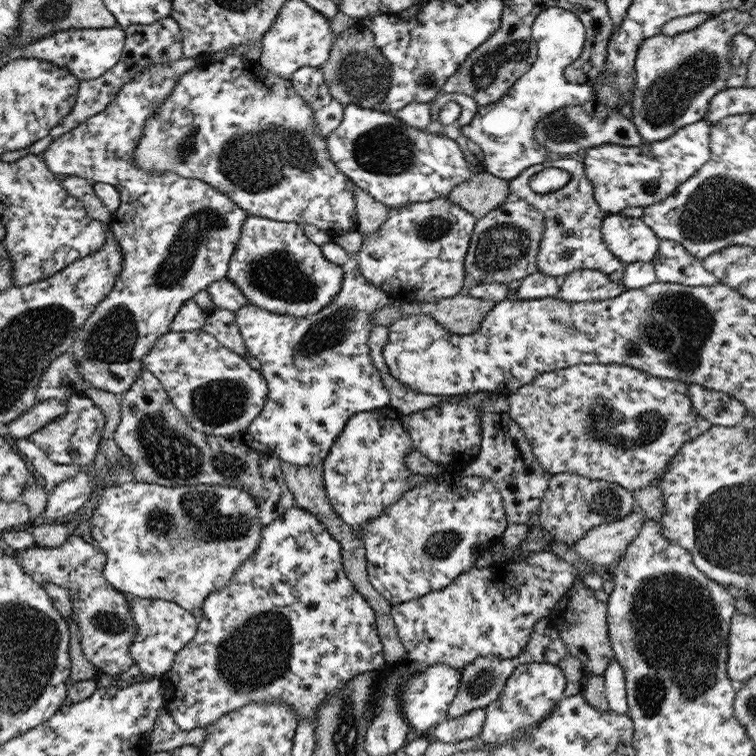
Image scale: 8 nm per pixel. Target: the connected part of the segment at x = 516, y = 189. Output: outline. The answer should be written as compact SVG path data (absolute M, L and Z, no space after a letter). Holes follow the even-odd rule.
M572 157L558 160L548 159L544 163L525 168L520 172L516 178L509 182L509 192L511 198L524 200L534 211L540 212L543 217L545 229L536 258L537 272L557 277L590 268L590 270L604 272L614 282L621 280L626 263L613 256L603 242L601 225L606 214L601 212L594 199L593 186L586 179L584 163L572 159ZM552 167L568 171L570 182L555 192L548 192L544 195L534 193L529 186L530 177Z

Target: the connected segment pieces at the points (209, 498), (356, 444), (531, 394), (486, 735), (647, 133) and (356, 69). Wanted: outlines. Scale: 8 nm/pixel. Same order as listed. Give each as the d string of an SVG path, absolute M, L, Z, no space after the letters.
M132 480L126 483L106 486L106 491L98 497L98 503L94 505L94 513L92 513L92 518L89 521L92 524L91 534L92 538L96 540L97 548L106 554L103 574L114 588L117 588L122 593L138 597L172 601L186 610L193 611L194 609L202 608L205 597L208 597L210 593L216 591L216 589L226 587L236 569L246 559L250 559L250 555L256 551L256 547L260 543L260 533L262 533L262 527L264 527L260 524L260 520L258 520L258 513L260 513L260 510L258 510L256 498L250 496L246 490L242 490L238 486L196 484L194 486L165 487L160 484Z
M392 406L351 416L323 461L326 496L334 512L354 530L360 531L408 491L414 472L408 470L404 458L415 449L400 419L402 414Z
M590 363L576 364L576 366L556 369L538 375L531 383L522 385L522 387L516 389L514 393L510 393L506 397L508 404L510 404L510 409L508 409L510 418L512 418L516 424L520 424L522 432L526 434L526 438L528 438L532 450L534 450L535 460L548 474L557 475L561 472L573 472L592 480L605 480L606 482L619 484L633 491L650 485L659 485L660 481L662 481L662 475L664 475L664 469L668 467L669 462L671 462L673 456L676 456L676 453L680 451L682 445L692 439L692 437L703 435L704 432L712 426L708 420L704 420L702 416L696 414L696 410L694 410L694 406L692 406L692 400L690 400L688 387L689 385L682 382L682 380L658 378L646 372L636 370L636 368L626 366L626 364Z
M531 663L520 665L508 678L503 696L485 708L486 719L482 731L477 735L490 744L508 743L512 738L523 736L531 726L539 724L554 706L564 698L566 678L558 665Z
M726 10L724 12L720 12L718 16L711 17L706 20L706 22L700 24L700 26L697 26L694 30L688 30L688 32L682 32L682 34L676 34L676 36L664 36L664 34L660 32L660 34L652 36L652 38L642 40L642 44L638 46L638 50L636 52L635 92L632 102L630 102L632 105L632 122L636 125L636 129L638 129L640 136L642 136L642 142L659 144L661 140L666 140L669 136L674 135L676 130L679 130L679 128L688 126L688 124L694 124L695 122L701 121L705 118L712 97L717 92L726 89L726 79L728 79L728 75L730 75L730 69L732 69L732 64L730 64L732 37L734 37L735 34L742 32L742 29L746 28L750 22L752 22L752 20L749 11L740 12L738 10Z
M361 23L349 27L334 38L328 60L318 68L323 72L332 98L344 106L356 104L362 108L379 108L380 101L384 100L392 84L390 62L376 48L372 32Z

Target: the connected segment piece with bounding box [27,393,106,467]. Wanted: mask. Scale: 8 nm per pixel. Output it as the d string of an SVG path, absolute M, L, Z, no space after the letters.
M76 393L68 400L68 407L62 415L32 433L27 439L39 446L49 460L65 465L86 467L92 465L101 447L101 433L106 424L102 410L85 393Z

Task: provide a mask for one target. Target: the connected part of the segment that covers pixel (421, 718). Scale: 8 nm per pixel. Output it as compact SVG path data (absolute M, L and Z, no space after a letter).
M446 665L429 666L425 672L411 675L403 683L399 697L402 713L404 713L404 719L409 725L409 730L424 733L432 726L436 727L439 723L445 722L448 707L459 692L461 679L460 671Z

